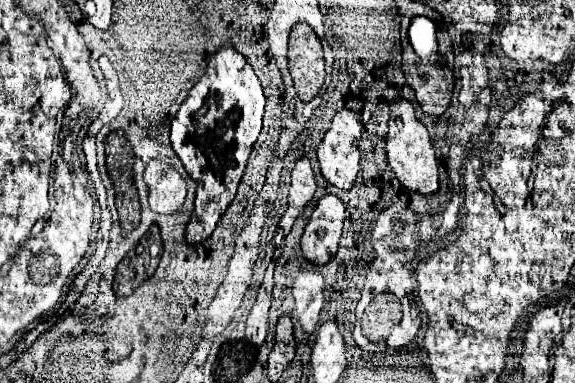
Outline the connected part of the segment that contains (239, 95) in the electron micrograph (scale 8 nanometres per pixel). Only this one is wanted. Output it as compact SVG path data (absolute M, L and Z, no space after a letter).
M226 44L210 56L204 76L190 88L180 110L172 118L172 148L200 188L196 190L194 214L186 224L188 244L202 244L208 240L220 216L234 200L252 144L262 128L264 104L266 96L252 66L232 44Z

